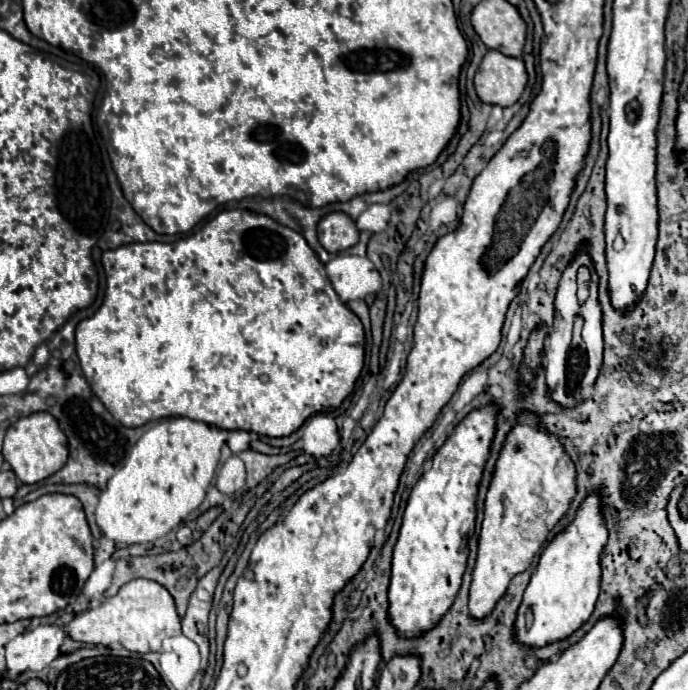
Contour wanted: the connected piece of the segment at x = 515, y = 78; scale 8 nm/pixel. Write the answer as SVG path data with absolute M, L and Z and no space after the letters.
M488 50L474 78L482 102L512 106L528 84L528 72L522 58L510 58L502 52Z

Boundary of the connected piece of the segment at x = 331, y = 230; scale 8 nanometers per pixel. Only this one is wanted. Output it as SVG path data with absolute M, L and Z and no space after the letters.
M332 212L318 224L318 240L326 252L336 254L358 242L358 228L344 212Z

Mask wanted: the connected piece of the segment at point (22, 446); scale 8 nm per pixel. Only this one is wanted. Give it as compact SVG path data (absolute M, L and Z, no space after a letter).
M34 412L30 416L20 418L14 422L6 436L2 448L4 460L10 464L14 474L20 478L22 484L36 484L54 472L58 472L68 460L68 440L60 430L58 422L48 412Z

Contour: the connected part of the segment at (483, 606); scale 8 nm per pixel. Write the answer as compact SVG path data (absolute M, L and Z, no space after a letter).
M522 412L496 462L496 472L486 494L484 522L478 542L478 558L470 584L470 616L484 618L510 580L524 572L534 554L546 542L554 524L566 514L576 494L576 468L556 436L538 426L530 412Z

